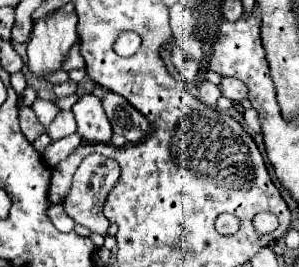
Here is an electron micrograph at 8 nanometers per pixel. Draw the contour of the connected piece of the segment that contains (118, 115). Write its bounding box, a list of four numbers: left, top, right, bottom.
[101,93,151,143]

